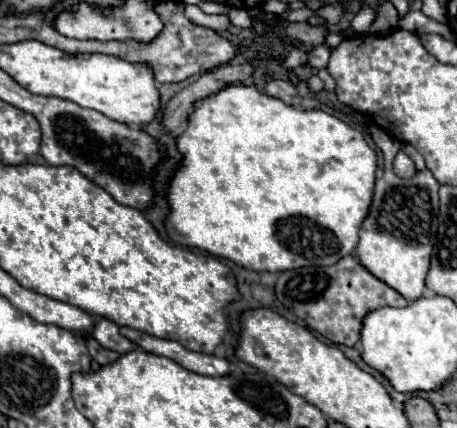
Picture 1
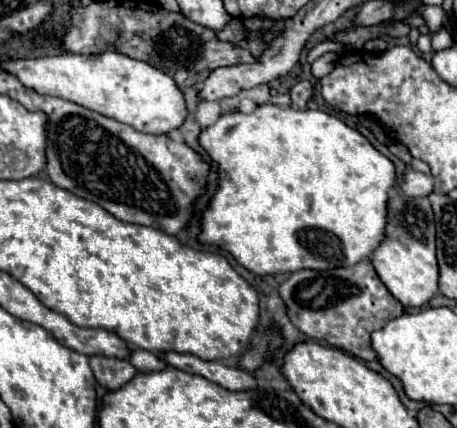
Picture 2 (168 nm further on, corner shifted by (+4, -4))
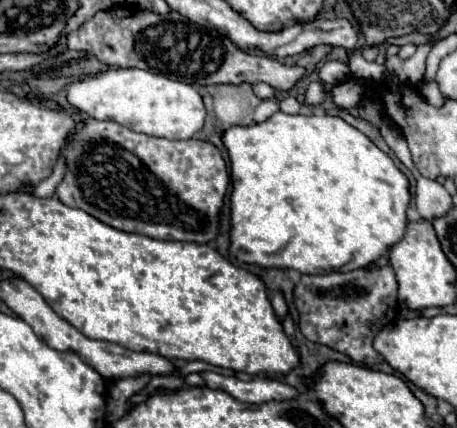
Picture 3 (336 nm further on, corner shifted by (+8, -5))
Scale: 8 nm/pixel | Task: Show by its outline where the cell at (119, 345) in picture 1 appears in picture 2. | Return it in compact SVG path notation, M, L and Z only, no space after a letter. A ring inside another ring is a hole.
M134 350L132 354L130 354L130 360L128 360L138 372L158 372L158 370L164 370L164 368L168 368L168 364L162 360L162 358L158 358L156 354L152 354L152 352L146 352L146 350Z

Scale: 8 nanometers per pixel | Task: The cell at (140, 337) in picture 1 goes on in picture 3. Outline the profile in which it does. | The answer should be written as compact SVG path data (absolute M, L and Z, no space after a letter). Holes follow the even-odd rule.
M204 371L200 373L210 389L220 389L232 395L238 401L244 403L266 403L266 401L284 401L292 399L296 395L296 389L290 385L278 381L278 379L268 379L268 377L258 377L252 381L242 381L238 377L224 377L220 373Z

